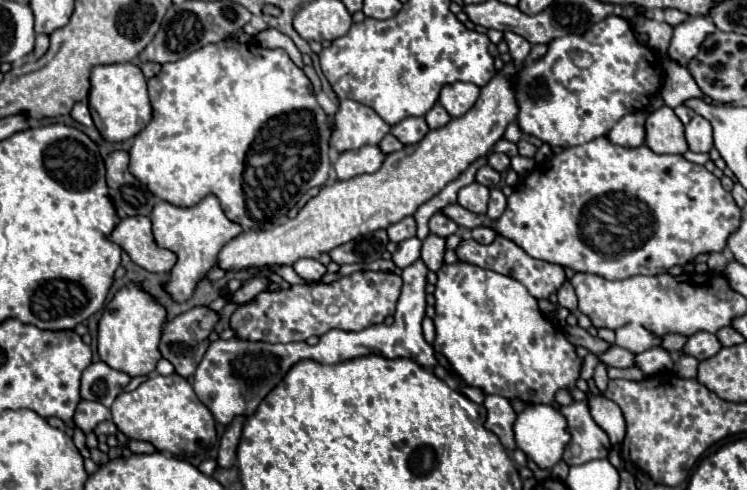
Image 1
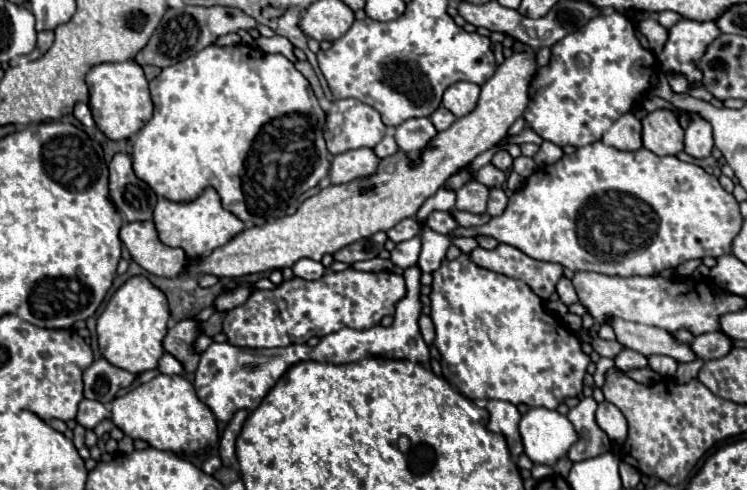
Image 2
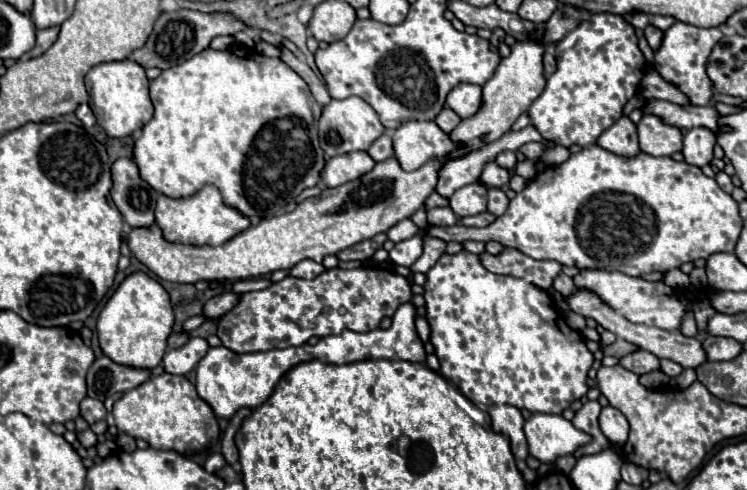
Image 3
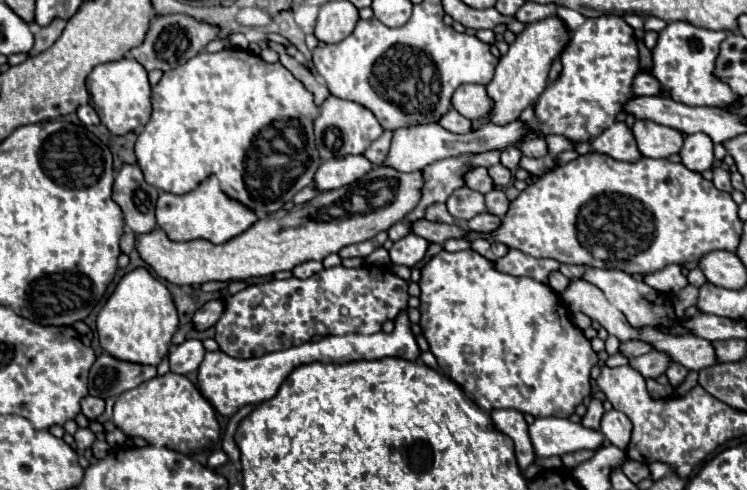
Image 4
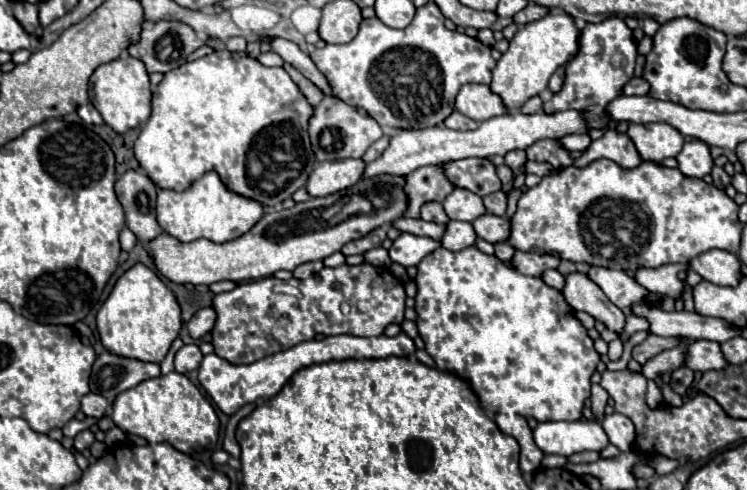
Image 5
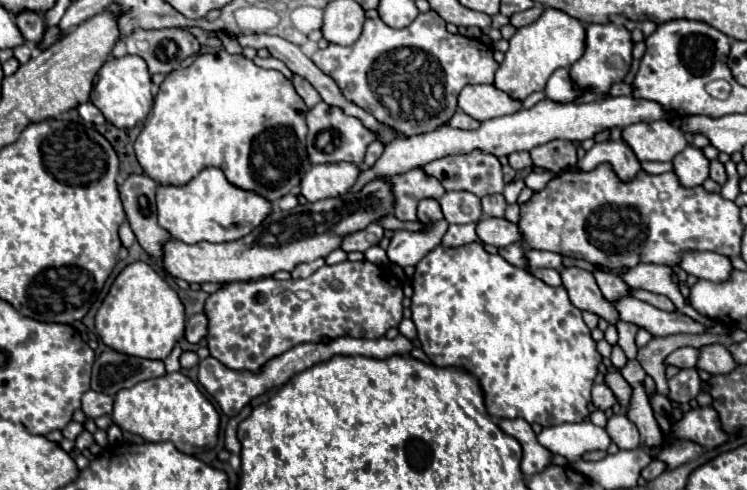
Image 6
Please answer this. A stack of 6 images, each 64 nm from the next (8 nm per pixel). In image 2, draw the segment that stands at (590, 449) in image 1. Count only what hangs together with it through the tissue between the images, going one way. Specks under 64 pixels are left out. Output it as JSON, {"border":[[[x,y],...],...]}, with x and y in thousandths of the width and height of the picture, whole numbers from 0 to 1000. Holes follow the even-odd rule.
{"border":[[[779,812],[776,824],[760,841],[760,857],[766,861],[776,890],[776,898],[760,922],[760,935],[766,943],[776,943],[817,922],[819,914],[809,878],[803,878],[803,869],[798,865],[798,833],[801,820],[795,812]]]}

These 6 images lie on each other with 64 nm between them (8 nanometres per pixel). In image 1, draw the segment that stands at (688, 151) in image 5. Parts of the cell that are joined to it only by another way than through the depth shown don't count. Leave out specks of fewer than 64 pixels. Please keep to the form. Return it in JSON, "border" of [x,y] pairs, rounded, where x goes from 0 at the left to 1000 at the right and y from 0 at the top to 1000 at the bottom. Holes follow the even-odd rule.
{"border":[[[929,237],[918,257],[918,290],[926,310],[950,310],[953,302],[953,257],[945,241]]]}

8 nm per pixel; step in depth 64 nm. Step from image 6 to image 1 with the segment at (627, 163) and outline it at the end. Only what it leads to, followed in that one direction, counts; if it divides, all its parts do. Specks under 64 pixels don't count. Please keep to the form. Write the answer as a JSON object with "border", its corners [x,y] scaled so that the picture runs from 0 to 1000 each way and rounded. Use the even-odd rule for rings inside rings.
{"border":[[[865,229],[838,233],[814,269],[814,286],[835,302],[851,302],[862,294],[862,245],[865,245]]]}

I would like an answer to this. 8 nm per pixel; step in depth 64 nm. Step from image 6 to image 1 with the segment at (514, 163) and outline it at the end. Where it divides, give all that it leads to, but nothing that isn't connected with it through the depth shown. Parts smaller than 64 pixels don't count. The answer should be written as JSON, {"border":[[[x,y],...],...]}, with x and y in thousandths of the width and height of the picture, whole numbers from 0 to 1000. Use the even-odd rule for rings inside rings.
{"border":[[[656,314],[653,318],[653,339],[667,347],[669,355],[675,355],[683,343],[683,322],[677,314]]]}

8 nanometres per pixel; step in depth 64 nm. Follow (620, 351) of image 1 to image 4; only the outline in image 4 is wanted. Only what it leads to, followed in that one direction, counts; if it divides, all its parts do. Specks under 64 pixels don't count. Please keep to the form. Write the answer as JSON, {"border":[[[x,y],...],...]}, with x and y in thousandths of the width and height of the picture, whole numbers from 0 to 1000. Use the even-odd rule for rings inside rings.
{"border":[[[878,714],[843,735],[843,747],[851,751],[862,771],[886,767],[894,755],[894,743],[902,743],[902,735],[894,735],[894,727],[889,727],[889,718],[878,718]]]}

